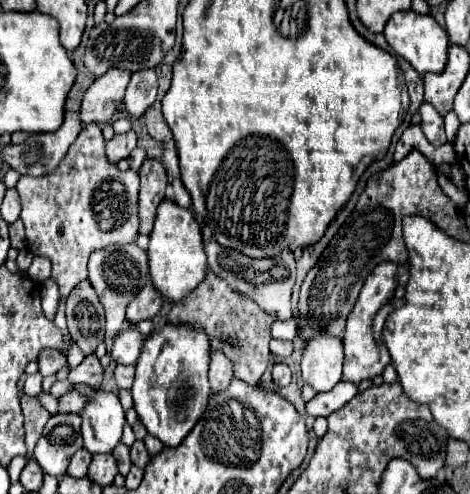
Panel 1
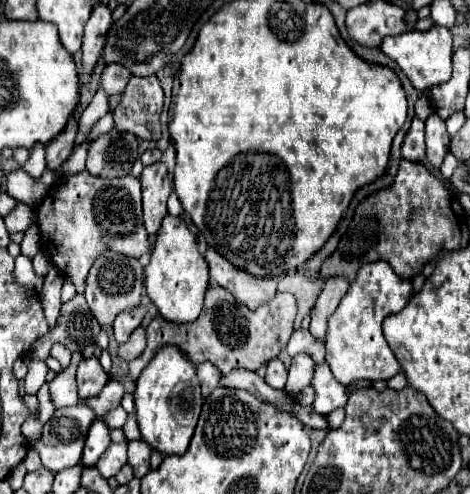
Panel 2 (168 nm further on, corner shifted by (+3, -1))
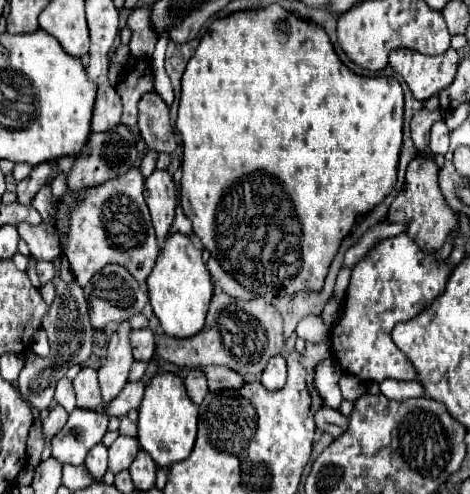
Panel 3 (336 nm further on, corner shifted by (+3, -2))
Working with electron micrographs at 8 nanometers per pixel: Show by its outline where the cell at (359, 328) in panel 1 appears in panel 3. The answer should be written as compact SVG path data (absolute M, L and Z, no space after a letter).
M407 232L381 240L375 250L371 250L371 254L353 268L345 310L331 330L333 354L343 372L371 382L383 382L385 378L405 382L415 380L417 370L393 344L391 330L399 322L409 322L435 298L439 298L445 290L449 274L449 262L439 262L435 252L425 252Z

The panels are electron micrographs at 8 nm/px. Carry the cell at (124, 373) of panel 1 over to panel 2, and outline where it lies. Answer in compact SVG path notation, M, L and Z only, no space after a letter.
M209 287L205 293L203 313L195 323L173 323L163 317L151 321L151 325L147 327L147 349L143 351L143 355L139 355L135 361L129 363L129 377L135 381L161 345L181 347L195 365L203 361L211 361L221 369L223 375L239 367L257 371L263 363L275 359L279 351L287 345L293 333L295 313L297 313L297 305L291 293L277 293L267 305L261 305L259 309L251 311L251 309L243 309L243 305L239 305L231 297L231 293L227 293L227 289Z

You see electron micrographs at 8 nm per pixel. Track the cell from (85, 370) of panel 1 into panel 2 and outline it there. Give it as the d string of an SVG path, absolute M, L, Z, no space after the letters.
M93 355L89 359L83 359L77 367L77 393L79 399L87 399L93 395L99 395L105 383L109 381L109 375L103 371L99 359Z

